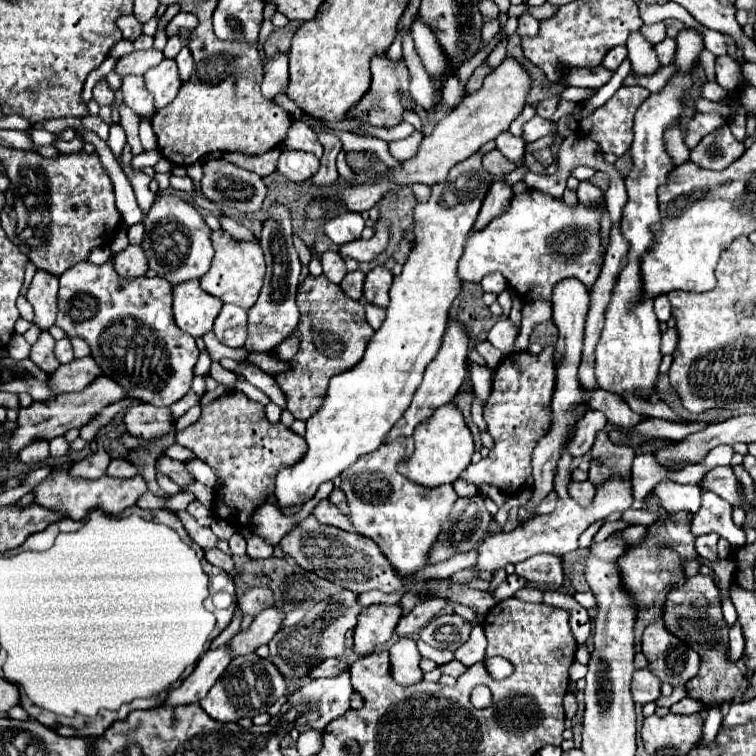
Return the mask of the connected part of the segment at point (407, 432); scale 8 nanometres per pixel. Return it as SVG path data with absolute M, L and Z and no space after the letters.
M450 318L448 320L448 330L444 332L444 338L442 338L442 344L440 344L440 350L438 350L436 358L428 364L428 370L424 372L424 380L422 380L420 388L416 390L410 408L404 412L404 418L400 418L400 422L396 422L396 426L392 428L392 434L388 438L384 438L384 444L392 442L396 438L402 438L402 436L412 436L414 428L420 422L424 422L436 408L448 404L454 398L454 394L458 392L460 384L468 376L466 352L468 352L468 336L466 336L466 330L464 330L464 326L458 320Z

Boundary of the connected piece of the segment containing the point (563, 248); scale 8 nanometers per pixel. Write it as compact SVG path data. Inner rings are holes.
M528 188L524 194L514 196L508 210L504 214L496 216L496 220L492 220L492 224L488 224L484 230L472 230L468 234L466 248L464 248L464 254L458 264L458 278L468 280L468 282L480 282L488 272L500 272L524 302L532 302L538 298L550 300L552 286L560 278L570 278L570 276L582 280L586 284L586 288L590 290L600 272L602 254L600 254L600 238L596 238L598 226L600 226L598 208L586 208L586 206L578 204L572 210L562 202L562 198L556 200L548 194Z

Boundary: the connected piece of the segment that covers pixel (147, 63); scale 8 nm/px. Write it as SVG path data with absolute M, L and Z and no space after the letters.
M152 48L150 50L134 50L132 54L122 56L116 62L114 72L120 74L120 76L126 76L126 74L144 74L146 70L154 68L162 60L164 60L164 54L158 52L158 50L152 50Z

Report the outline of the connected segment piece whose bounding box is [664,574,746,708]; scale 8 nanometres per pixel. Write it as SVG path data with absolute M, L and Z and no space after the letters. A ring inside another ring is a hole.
M696 574L680 586L672 588L664 608L664 622L666 628L690 648L694 648L702 660L700 672L686 684L686 694L702 702L706 708L730 704L734 694L740 690L746 674L742 672L738 662L732 662L728 658L728 624L720 614L720 596L712 578Z

